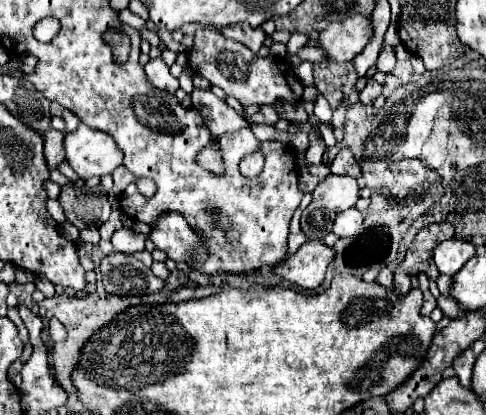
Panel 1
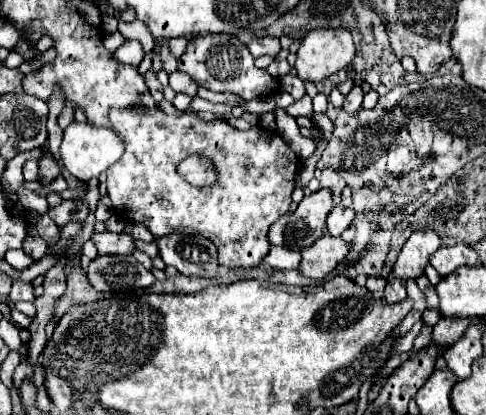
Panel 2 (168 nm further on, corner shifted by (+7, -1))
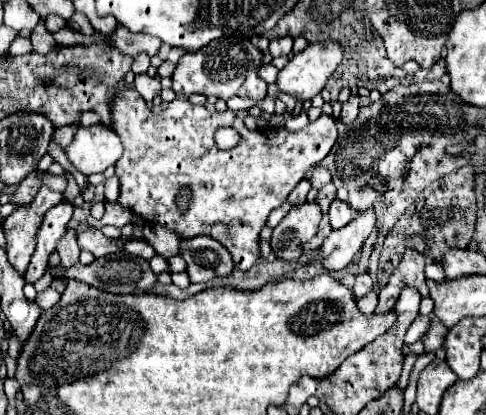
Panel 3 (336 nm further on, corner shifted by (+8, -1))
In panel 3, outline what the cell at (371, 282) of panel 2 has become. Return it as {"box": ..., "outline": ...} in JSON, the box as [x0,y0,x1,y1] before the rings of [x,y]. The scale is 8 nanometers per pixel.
{"box":[354,273,374,297],"outline":[[[364,273],[356,276],[354,283],[354,293],[356,293],[356,297],[362,297],[368,293],[368,291],[372,291],[372,287],[374,287],[374,283],[372,283],[372,279],[370,279],[370,275]]]}

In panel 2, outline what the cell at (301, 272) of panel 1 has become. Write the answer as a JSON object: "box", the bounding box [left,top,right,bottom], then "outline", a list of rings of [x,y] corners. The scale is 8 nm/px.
{"box":[301,235,349,279],"outline":[[[323,235],[319,241],[315,241],[309,249],[303,249],[303,261],[301,261],[301,273],[311,279],[323,279],[331,271],[337,269],[349,255],[349,241],[341,237]]]}

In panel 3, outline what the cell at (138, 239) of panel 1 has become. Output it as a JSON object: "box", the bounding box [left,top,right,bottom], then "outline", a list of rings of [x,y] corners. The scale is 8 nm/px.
{"box":[78,229,124,257],"outline":[[[88,229],[88,231],[80,233],[78,235],[78,245],[80,245],[80,249],[94,253],[94,257],[104,257],[104,255],[110,255],[110,253],[118,253],[124,247],[118,239],[108,239],[102,231],[96,231],[96,229]]]}

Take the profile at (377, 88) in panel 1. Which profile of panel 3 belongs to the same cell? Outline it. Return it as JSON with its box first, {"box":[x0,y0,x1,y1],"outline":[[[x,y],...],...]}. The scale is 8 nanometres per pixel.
{"box":[340,95,358,123],"outline":[[[350,95],[350,99],[346,103],[342,103],[342,113],[340,113],[340,121],[342,123],[352,123],[358,117],[358,97]]]}

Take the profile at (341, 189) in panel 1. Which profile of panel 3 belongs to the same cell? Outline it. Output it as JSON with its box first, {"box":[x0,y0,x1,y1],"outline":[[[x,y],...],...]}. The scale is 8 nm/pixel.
{"box":[272,203,322,261],"outline":[[[318,203],[294,205],[290,213],[272,231],[272,251],[284,261],[296,261],[304,245],[318,233],[322,211]]]}

